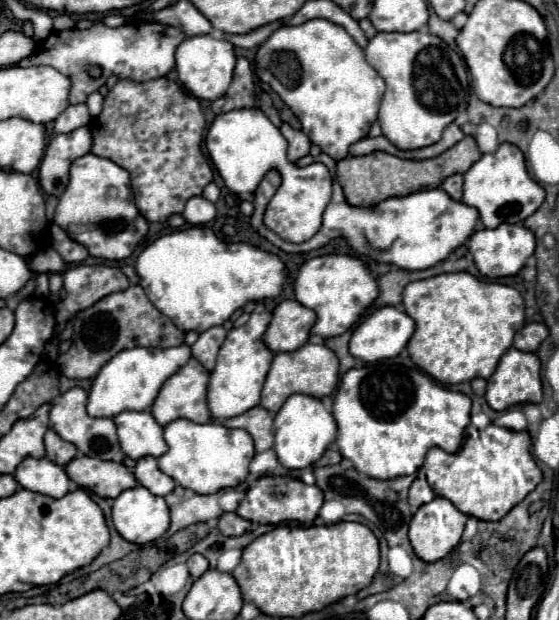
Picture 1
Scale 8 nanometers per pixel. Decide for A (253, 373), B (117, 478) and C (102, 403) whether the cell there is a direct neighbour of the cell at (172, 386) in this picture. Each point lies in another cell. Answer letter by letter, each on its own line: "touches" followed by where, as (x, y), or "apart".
A: touches (206, 397)
B: apart
C: touches (166, 379)

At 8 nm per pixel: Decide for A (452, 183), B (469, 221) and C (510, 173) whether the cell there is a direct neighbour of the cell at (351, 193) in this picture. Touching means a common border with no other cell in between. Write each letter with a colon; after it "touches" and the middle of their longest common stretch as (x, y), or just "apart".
A: touches (449, 176)
B: touches (381, 200)
C: touches (473, 164)

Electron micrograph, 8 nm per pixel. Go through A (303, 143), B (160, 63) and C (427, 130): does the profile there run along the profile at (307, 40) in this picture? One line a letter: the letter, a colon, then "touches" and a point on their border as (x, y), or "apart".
A: touches (306, 135)
B: apart
C: touches (380, 76)

